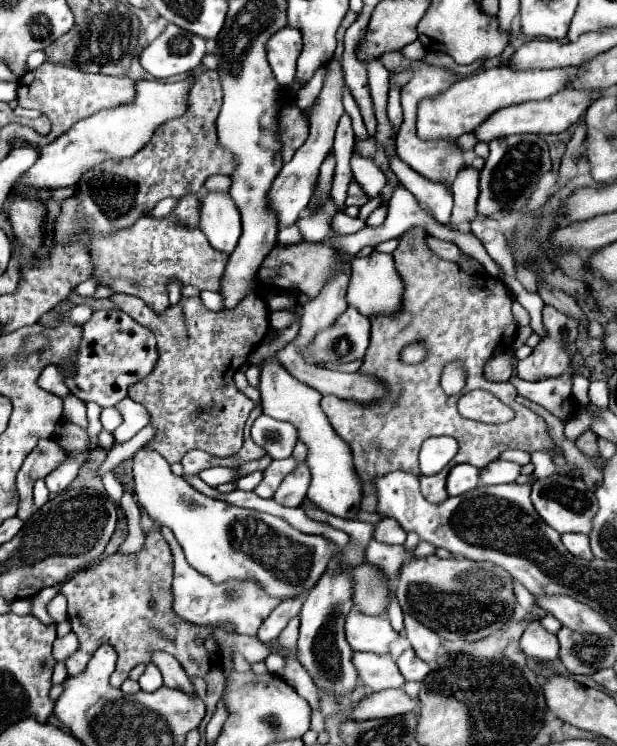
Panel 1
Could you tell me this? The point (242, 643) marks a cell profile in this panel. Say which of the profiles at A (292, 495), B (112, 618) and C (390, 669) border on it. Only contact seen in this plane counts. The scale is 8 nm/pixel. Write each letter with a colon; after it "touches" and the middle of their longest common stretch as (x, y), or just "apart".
A: apart
B: touches (215, 639)
C: apart

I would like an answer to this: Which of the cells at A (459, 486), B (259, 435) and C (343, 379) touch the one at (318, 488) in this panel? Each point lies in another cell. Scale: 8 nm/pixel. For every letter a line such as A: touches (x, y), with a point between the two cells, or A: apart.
A: apart
B: touches (284, 420)
C: touches (296, 378)

